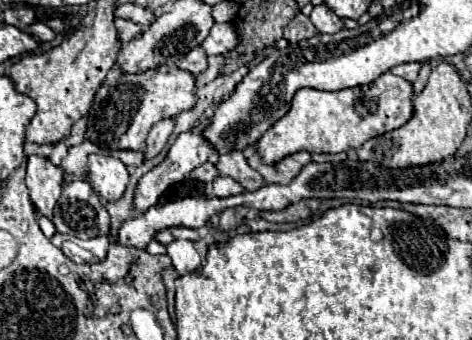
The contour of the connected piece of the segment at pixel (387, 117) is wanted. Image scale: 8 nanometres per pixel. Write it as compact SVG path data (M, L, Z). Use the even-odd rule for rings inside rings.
M390 71L380 75L370 85L342 89L342 91L318 91L300 89L294 95L290 111L276 121L254 145L262 163L274 165L284 157L308 151L308 153L342 153L358 149L372 137L380 137L388 131L402 127L412 117L412 85Z

